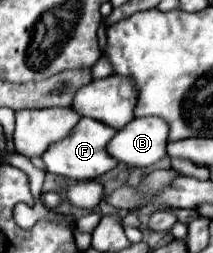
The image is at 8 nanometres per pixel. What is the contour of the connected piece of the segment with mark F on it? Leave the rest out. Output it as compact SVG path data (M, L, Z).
M83 117L61 141L55 141L53 145L49 145L49 149L41 155L41 161L45 163L47 173L63 175L63 177L77 179L77 181L95 179L99 175L105 175L107 171L111 171L117 165L117 161L105 153L105 145L113 135L115 135L115 129L101 125L95 119Z

